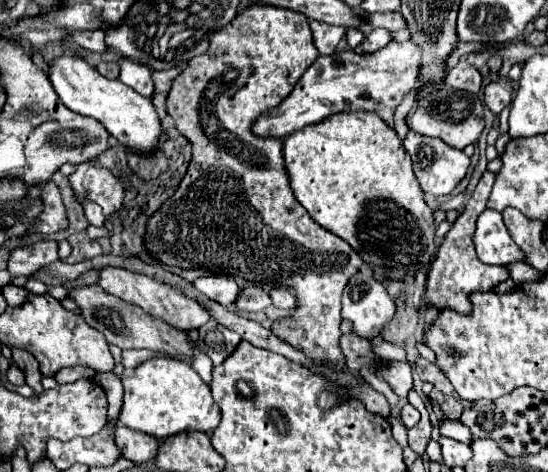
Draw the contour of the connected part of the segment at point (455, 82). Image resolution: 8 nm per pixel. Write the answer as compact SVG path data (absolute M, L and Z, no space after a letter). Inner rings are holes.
M459 62L451 72L449 72L449 78L447 78L447 84L455 90L465 90L465 92L473 92L477 94L479 88L481 88L481 74L469 66L467 62Z

